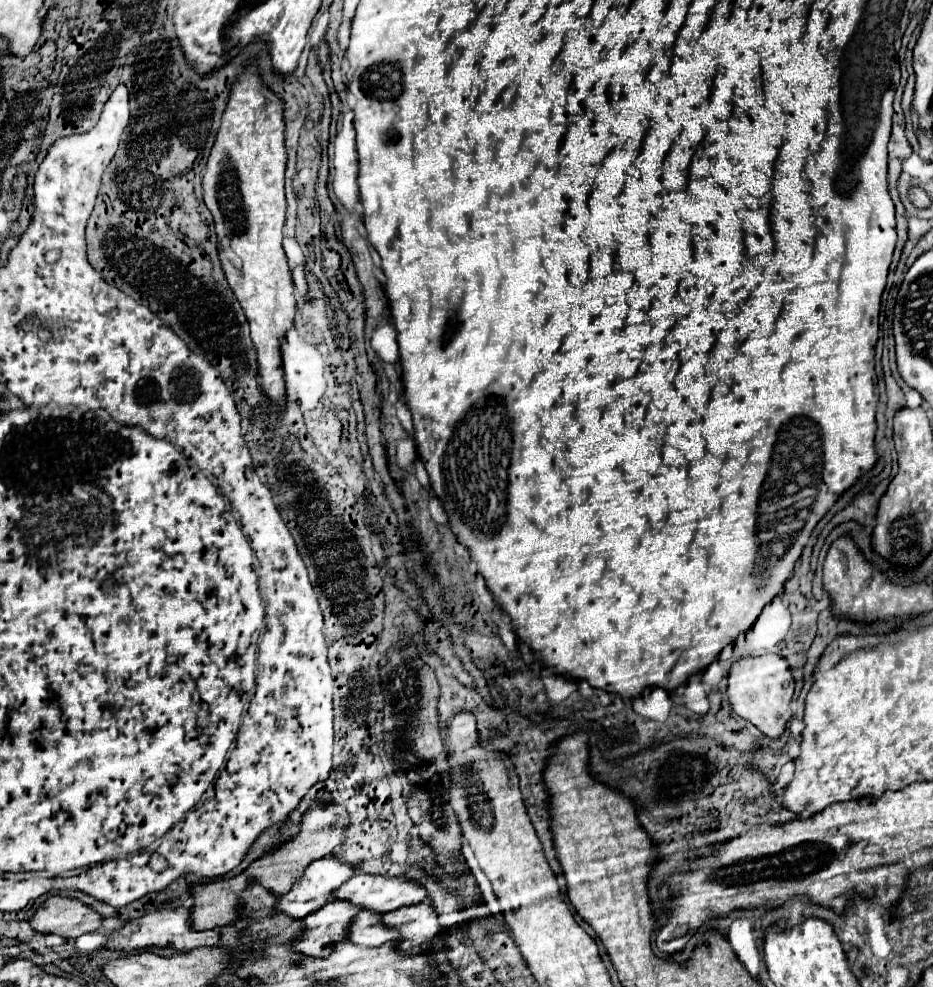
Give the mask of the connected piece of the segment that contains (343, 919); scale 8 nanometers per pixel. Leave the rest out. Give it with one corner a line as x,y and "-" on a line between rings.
332,900
318,908
318,912
310,912
302,924
302,936
292,944
292,950
306,956
322,956
326,948
332,950
332,946
340,942
350,918
358,912
360,908
346,900

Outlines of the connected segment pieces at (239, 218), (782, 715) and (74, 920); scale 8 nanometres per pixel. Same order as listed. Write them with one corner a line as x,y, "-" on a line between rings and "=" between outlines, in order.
256,66
246,68
238,82
232,86
228,108
222,116
222,126
216,136
216,144
210,152
206,174
204,174
204,202
208,210
214,216
218,244
224,240
230,242
230,248
234,254
242,260
240,268
234,268
226,254
220,254
222,270
226,274
226,280
244,308
246,320
250,324
250,336
256,350
258,360
258,376
260,376
260,390
262,394
274,404
274,412
278,416
286,410
286,382
282,372
282,340
286,338
286,332
294,324
294,314
298,300
294,296
294,282
288,268
288,258
282,248
282,226
286,220
286,198
284,198
284,168
286,168
286,148
284,148
284,122
282,122
282,104
280,100
262,84
262,80
256,74
=
764,654
758,658
744,658
736,662
730,670
726,694
734,712
754,724
770,740
776,740
784,734
786,724
792,718
790,702
794,696
794,678
786,658
778,654
=
50,896
30,920
30,926
40,934
58,934
66,940
94,932
102,924
102,916
78,900

